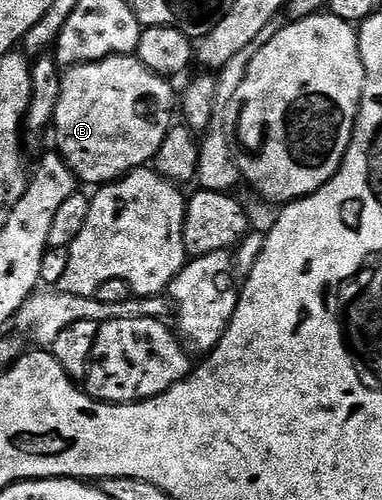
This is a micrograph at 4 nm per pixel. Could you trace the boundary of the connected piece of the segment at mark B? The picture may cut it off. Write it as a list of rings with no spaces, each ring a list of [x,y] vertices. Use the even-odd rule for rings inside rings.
[[[125,54],[72,66],[62,75],[53,134],[55,132],[55,142],[59,145],[56,146],[57,153],[80,183],[88,182],[91,188],[98,188],[119,181],[132,170],[141,170],[154,163],[165,136],[177,118],[177,90],[171,85],[168,79],[145,68],[138,57]]]

